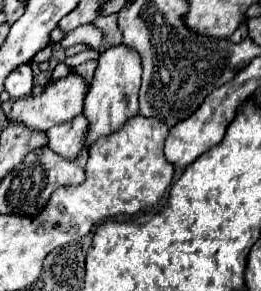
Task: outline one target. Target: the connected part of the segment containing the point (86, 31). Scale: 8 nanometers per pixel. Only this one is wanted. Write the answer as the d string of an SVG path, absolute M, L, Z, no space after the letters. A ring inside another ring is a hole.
M83 24L77 30L67 32L63 36L63 40L61 40L61 46L69 48L69 46L75 46L75 44L81 44L81 42L85 42L91 48L99 50L101 48L101 30L97 26L93 26L93 24Z

